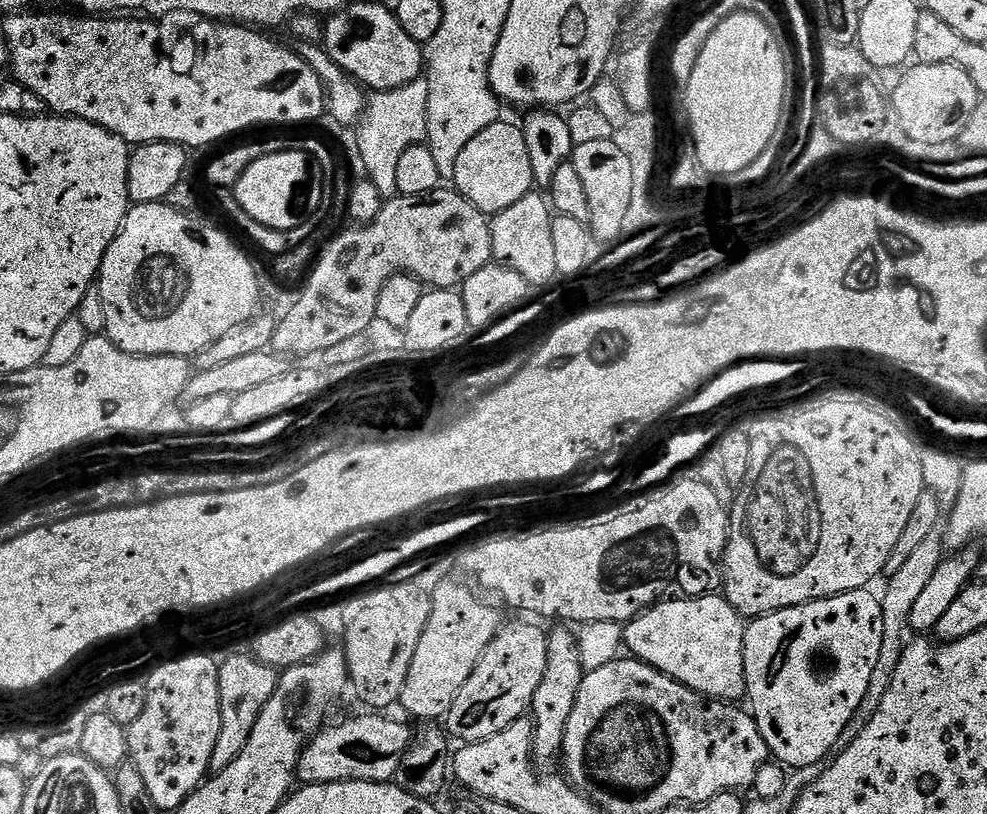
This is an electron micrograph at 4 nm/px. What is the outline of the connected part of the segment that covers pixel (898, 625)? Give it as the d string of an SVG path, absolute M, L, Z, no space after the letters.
M925 546L914 550L914 554L906 562L906 566L902 566L902 570L898 570L898 574L887 577L888 589L882 592L880 602L882 630L884 631L882 654L878 654L878 666L874 666L874 674L870 674L870 690L866 690L866 698L862 698L862 706L858 706L854 718L850 718L846 730L842 730L839 743L841 749L850 746L850 742L854 742L854 738L858 738L858 734L862 734L862 730L870 722L870 718L874 718L878 706L882 706L882 698L886 698L886 690L894 678L894 670L900 661L900 653L904 650L906 643L904 632L909 631L910 610L914 610L914 602L922 595L922 590L926 590L930 578L934 578L934 570L939 566L941 559L941 553L936 553L932 546Z

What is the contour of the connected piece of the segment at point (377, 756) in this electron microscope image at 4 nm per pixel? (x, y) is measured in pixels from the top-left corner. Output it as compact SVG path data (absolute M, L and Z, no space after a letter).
M368 714L372 716L360 716L357 720L348 720L337 728L329 727L321 731L319 736L312 737L305 749L300 754L298 765L298 780L305 784L333 784L334 782L346 782L347 780L361 780L371 784L386 784L397 779L404 763L404 753L408 751L414 740L414 732L404 724L396 720L387 720L384 714Z

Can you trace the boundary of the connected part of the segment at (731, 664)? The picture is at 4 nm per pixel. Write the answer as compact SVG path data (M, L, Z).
M709 594L691 598L668 598L645 608L639 616L627 621L624 629L624 642L635 659L649 664L671 680L685 684L699 696L721 702L740 702L745 699L748 687L744 673L744 629L745 621L735 612L723 595Z

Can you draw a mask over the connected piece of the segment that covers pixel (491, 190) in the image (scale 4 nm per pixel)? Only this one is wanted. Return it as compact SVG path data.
M507 122L494 126L486 126L478 138L462 149L460 164L454 166L455 191L465 196L478 211L495 214L506 210L506 206L514 206L522 198L533 191L536 179L534 166L530 166L530 153L526 150L526 138L523 127Z

